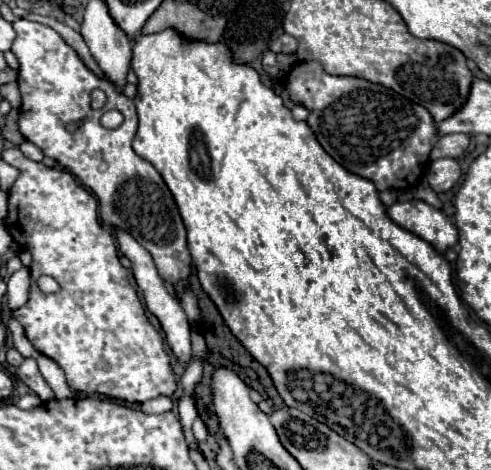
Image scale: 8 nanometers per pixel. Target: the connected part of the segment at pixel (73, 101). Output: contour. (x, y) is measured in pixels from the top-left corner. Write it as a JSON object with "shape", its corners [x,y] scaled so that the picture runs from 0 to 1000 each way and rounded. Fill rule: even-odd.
{"shape":[[[37,38],[29,47],[29,64],[37,72],[29,94],[24,94],[24,111],[41,136],[37,183],[45,196],[45,226],[41,226],[41,247],[37,247],[37,277],[45,281],[45,289],[57,302],[73,306],[90,323],[90,332],[110,336],[130,362],[138,362],[151,379],[159,379],[163,391],[171,400],[179,400],[200,421],[208,468],[220,472],[224,481],[244,485],[244,489],[261,494],[265,502],[273,502],[273,511],[281,519],[289,519],[310,540],[314,562],[322,570],[322,583],[338,600],[354,604],[354,600],[387,587],[387,540],[379,528],[379,489],[375,489],[371,464],[363,455],[358,430],[354,430],[342,396],[334,391],[330,374],[318,366],[318,357],[269,319],[269,294],[273,294],[277,272],[281,272],[273,217],[265,209],[257,209],[253,200],[244,200],[224,174],[187,157],[171,140],[171,132],[163,128],[155,106],[147,98],[138,98],[130,89],[130,81],[110,60],[81,51],[81,47]],[[191,187],[212,191],[220,204],[216,226],[204,234],[183,230],[183,196]],[[232,230],[253,243],[253,260],[244,272],[220,277],[204,264],[204,247],[220,234],[232,234]],[[143,264],[159,264],[159,272],[138,277]]]}

